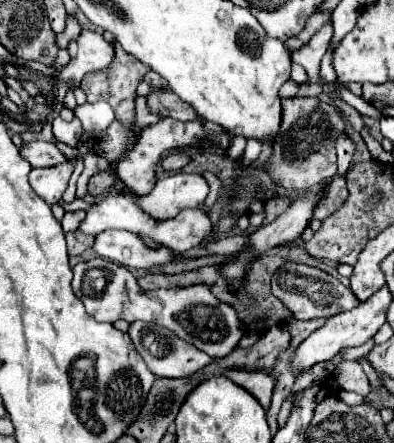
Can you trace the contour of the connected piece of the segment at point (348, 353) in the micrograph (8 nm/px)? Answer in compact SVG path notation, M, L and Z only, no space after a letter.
M369 339L362 346L344 348L333 358L334 365L337 366L345 361L356 361L363 355L367 355L374 345L373 339Z

